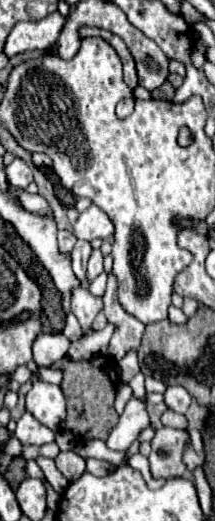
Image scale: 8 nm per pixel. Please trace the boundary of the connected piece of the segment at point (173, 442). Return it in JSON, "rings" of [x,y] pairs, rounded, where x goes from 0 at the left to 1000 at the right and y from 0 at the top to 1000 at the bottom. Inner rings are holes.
{"rings":[[[740,821],[721,841],[702,845],[712,868],[693,875],[702,914],[712,917],[833,917],[870,906],[842,875],[860,852],[879,848],[879,833],[814,821]]]}

